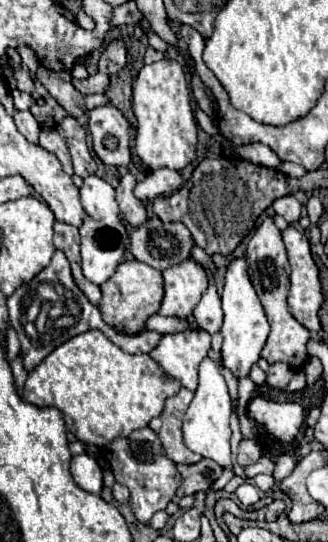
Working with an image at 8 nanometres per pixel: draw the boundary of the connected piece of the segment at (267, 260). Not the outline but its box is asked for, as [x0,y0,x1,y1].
[246,217,310,369]

